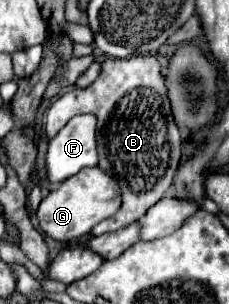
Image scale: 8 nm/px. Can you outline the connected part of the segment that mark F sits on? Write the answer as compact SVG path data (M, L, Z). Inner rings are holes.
M77 115L73 117L51 141L49 141L49 151L47 151L47 179L51 183L61 183L73 175L77 175L85 167L95 167L99 163L99 153L97 153L97 137L95 137L95 127L97 119L95 115Z

